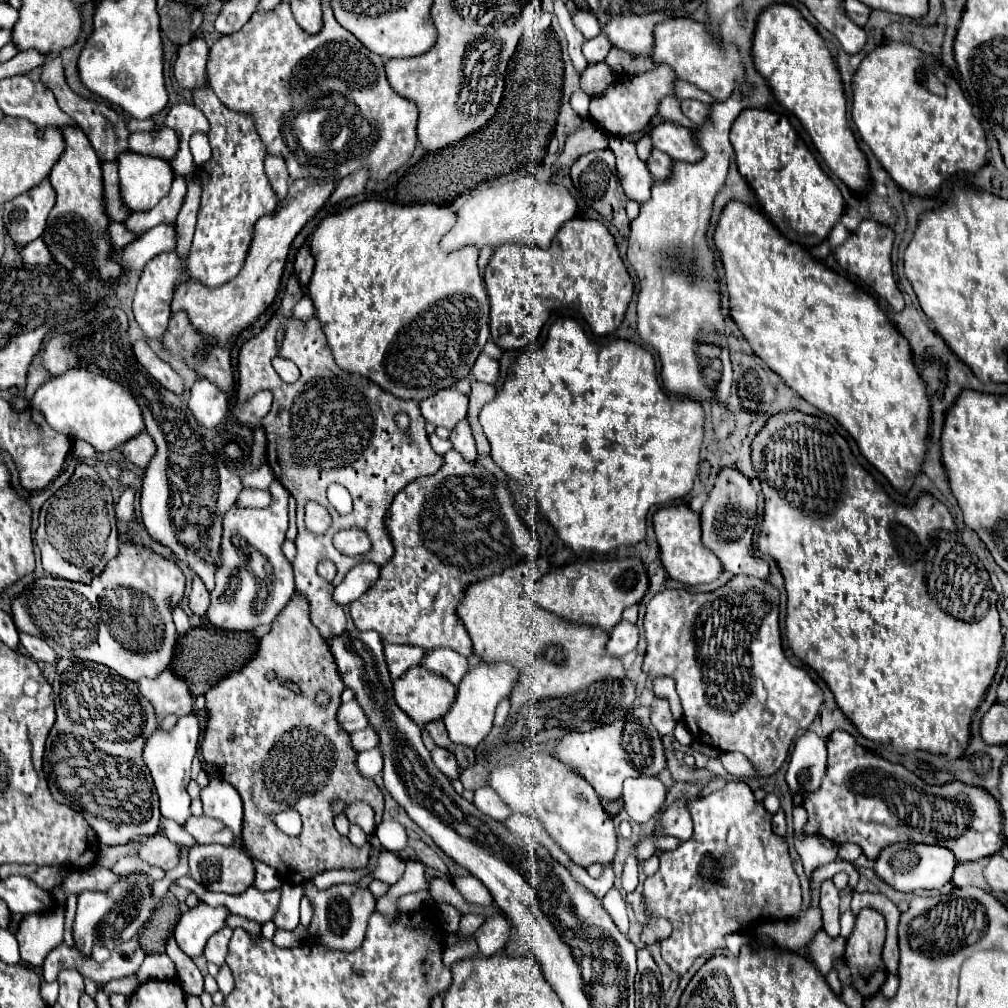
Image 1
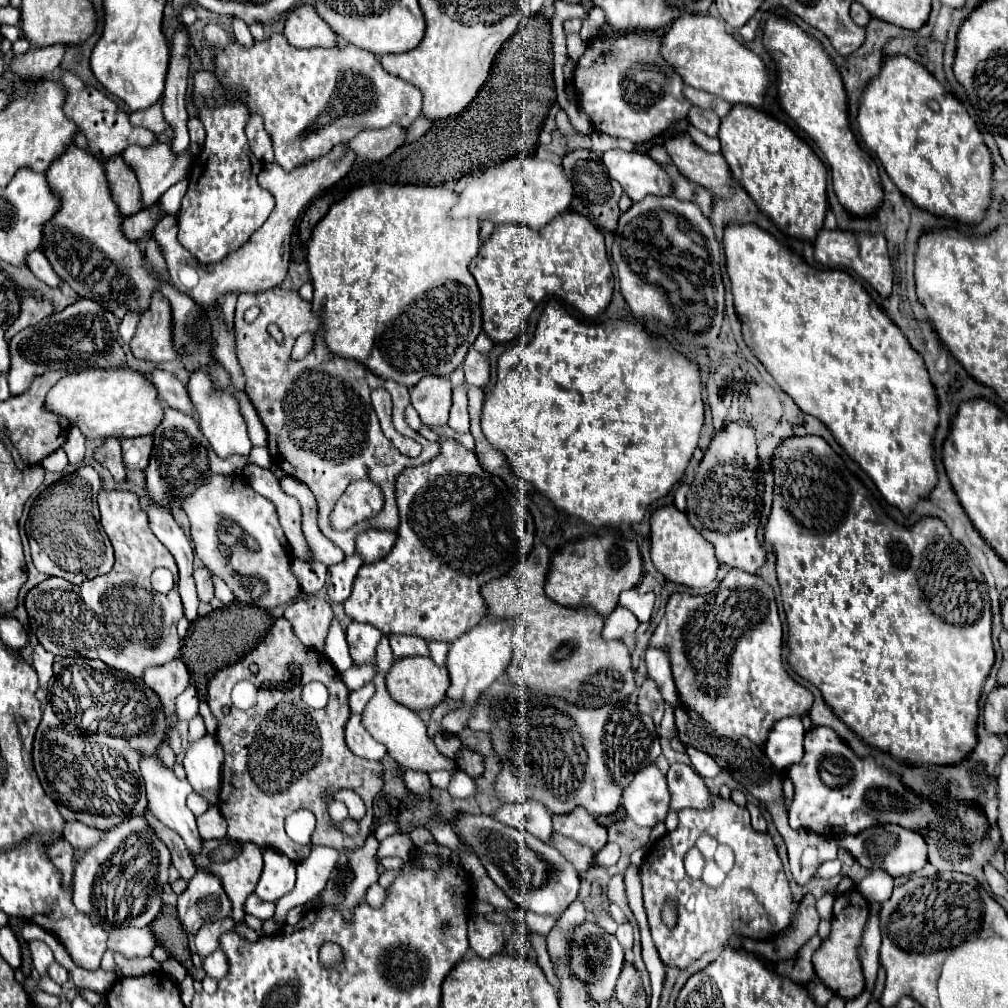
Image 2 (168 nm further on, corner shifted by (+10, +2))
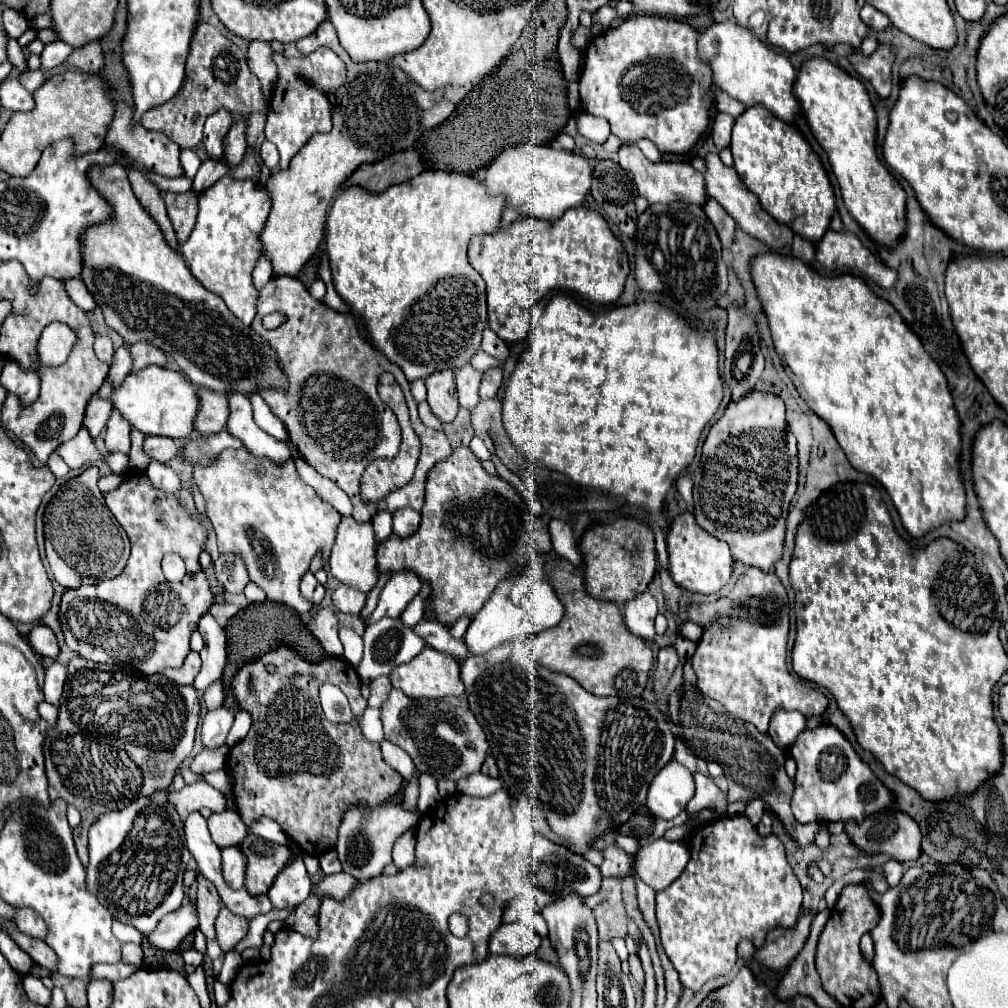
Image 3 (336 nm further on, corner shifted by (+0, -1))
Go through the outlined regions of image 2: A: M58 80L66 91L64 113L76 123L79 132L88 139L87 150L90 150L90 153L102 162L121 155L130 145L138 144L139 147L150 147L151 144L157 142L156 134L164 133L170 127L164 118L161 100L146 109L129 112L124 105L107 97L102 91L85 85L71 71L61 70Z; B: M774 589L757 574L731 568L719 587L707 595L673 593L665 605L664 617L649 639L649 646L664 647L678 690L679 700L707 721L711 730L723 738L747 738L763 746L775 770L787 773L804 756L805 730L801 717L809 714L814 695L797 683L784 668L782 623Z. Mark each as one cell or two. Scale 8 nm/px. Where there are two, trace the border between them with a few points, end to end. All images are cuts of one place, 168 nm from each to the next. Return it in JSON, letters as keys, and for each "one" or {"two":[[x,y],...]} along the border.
{"A":{"two":[[129,112],[128,120],[132,125],[145,126],[157,133]]},"B":{"two":[[800,718],[795,714],[780,718],[769,729],[763,746]]}}

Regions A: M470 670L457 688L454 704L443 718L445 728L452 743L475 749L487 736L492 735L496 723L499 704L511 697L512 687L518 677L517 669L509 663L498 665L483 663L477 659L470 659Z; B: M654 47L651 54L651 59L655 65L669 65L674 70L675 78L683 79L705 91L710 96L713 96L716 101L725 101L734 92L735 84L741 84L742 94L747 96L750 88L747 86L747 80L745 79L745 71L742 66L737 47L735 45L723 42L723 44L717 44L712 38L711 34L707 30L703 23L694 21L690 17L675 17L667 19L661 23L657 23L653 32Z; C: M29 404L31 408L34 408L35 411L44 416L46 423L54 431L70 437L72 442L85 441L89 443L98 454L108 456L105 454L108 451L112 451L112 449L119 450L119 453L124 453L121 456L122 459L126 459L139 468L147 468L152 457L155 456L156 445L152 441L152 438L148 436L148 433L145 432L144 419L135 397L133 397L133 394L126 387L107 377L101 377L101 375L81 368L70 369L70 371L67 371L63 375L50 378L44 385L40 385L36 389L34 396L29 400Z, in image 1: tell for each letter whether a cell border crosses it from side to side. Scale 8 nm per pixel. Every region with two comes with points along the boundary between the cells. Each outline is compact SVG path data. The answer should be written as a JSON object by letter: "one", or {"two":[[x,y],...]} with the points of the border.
{"A":"one","B":"one","C":{"two":[[144,430],[129,438],[119,449]]}}

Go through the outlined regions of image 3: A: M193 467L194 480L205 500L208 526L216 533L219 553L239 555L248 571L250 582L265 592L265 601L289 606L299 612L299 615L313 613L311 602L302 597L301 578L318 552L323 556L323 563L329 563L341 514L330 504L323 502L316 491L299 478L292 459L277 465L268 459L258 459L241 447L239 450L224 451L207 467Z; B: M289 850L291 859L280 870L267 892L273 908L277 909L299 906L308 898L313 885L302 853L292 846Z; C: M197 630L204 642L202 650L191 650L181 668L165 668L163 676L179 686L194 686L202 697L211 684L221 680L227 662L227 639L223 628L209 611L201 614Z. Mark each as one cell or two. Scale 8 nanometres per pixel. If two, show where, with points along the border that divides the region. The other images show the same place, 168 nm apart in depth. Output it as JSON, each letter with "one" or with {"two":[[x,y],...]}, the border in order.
{"A":"one","B":"one","C":{"two":[[199,652],[200,668],[190,684]]}}

